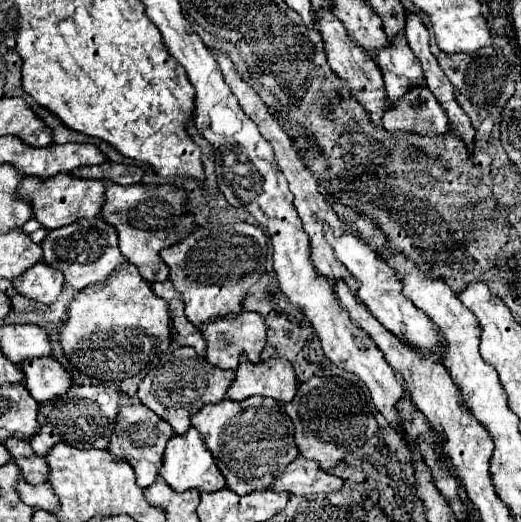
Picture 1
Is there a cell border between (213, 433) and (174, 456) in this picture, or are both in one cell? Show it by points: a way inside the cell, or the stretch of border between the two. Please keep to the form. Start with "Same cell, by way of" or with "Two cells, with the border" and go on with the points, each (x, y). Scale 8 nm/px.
Two cells, with the border (191, 427), (194, 427), (202, 434), (206, 446), (212, 451), (214, 460), (220, 472), (224, 475), (227, 487)

